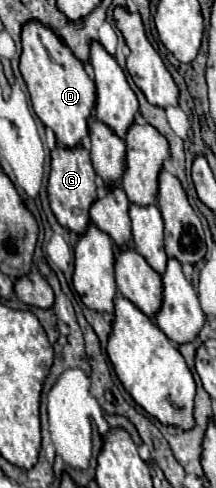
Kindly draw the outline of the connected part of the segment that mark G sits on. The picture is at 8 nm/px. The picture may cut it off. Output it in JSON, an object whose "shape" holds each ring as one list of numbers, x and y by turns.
{"shape":[[57,145,51,151,51,173,49,173,47,193,49,193,51,211,55,213,57,221,75,233,83,233,89,225,89,205,97,199,97,173,91,165,89,151,85,147]]}

